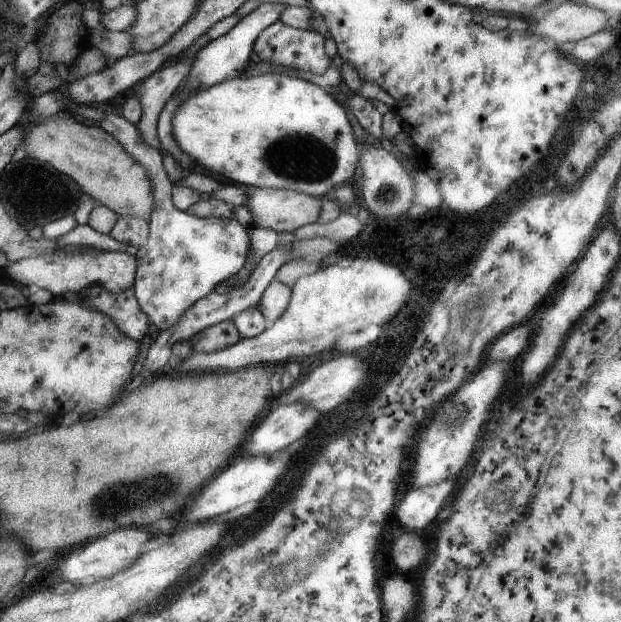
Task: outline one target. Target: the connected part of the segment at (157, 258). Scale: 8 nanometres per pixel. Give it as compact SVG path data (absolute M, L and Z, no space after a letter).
M70 102L66 111L78 113L90 121L98 121L98 125L106 133L116 137L127 153L148 169L155 207L149 223L149 238L139 247L135 256L137 268L133 286L140 307L149 315L157 329L161 332L172 328L179 323L181 316L191 305L210 295L220 283L243 268L251 249L250 230L244 229L236 219L201 218L178 210L172 203L173 182L162 164L164 152L142 141L137 124L126 120L124 116L103 111L100 106L92 108L86 104Z

